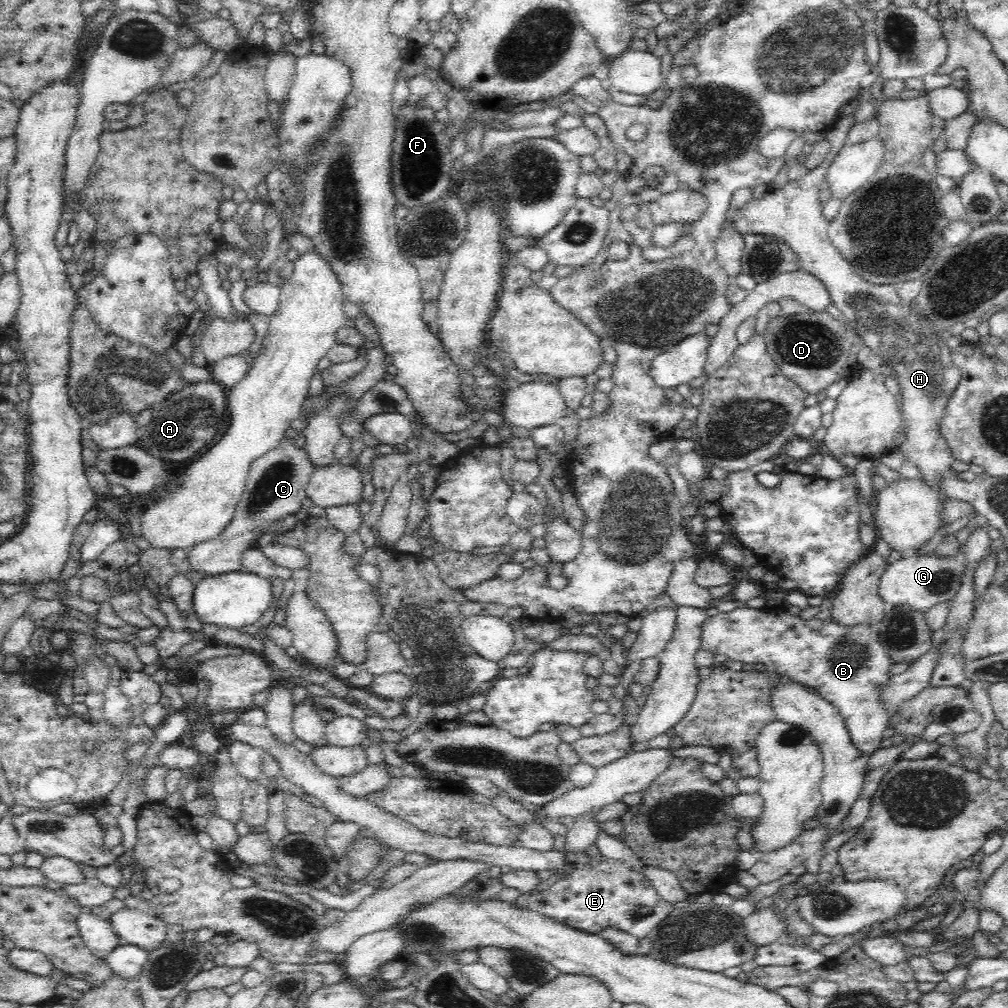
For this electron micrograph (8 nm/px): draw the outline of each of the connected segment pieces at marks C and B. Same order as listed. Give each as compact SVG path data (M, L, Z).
M284 437L276 448L254 460L250 466L244 492L229 525L215 539L188 549L187 558L191 570L208 576L242 572L242 554L245 550L256 547L262 532L268 530L272 524L280 522L282 518L303 509L302 502L308 499L305 490L316 466L310 462L305 448L298 448L293 442L293 439Z
M743 604L731 612L719 613L708 617L702 626L701 650L715 655L724 655L728 661L743 664L764 664L778 675L792 679L808 688L816 688L824 700L832 703L840 716L846 721L850 739L863 756L872 756L881 749L883 734L888 728L886 703L881 700L881 691L892 681L890 674L893 661L888 650L883 646L879 633L866 624L845 628L832 618L826 620L803 620L800 616L791 616L786 608L770 604L763 610L747 608Z

